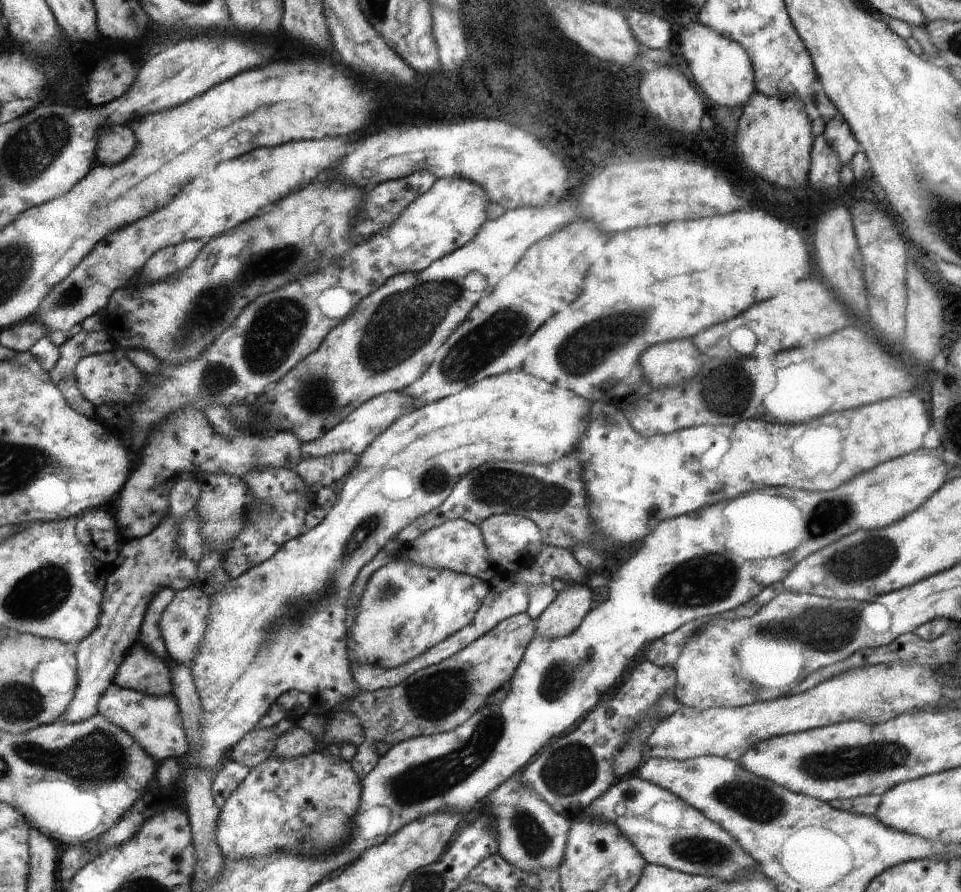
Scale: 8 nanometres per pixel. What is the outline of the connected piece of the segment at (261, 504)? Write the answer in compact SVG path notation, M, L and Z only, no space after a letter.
M267 468L254 471L246 477L240 477L249 485L257 504L257 509L250 512L246 528L242 530L240 539L231 542L229 549L222 554L223 566L230 579L238 578L249 568L262 564L272 558L280 546L288 540L302 536L308 532L304 518L310 508L306 500L306 484L296 474L295 470L288 468Z

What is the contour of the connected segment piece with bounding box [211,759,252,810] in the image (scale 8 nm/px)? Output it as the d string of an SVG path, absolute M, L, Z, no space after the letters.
M234 759L227 761L225 764L220 764L220 767L213 775L211 786L213 801L219 810L251 770L252 768L236 762Z

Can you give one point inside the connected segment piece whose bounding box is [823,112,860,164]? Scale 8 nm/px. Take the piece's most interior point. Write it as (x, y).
(839, 136)

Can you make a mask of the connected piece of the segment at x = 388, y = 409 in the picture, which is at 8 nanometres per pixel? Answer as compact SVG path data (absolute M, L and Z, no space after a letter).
M386 392L385 395L376 396L367 403L363 403L361 407L355 410L347 419L342 420L341 424L332 428L326 435L320 436L312 442L304 442L301 444L301 454L303 458L324 459L332 458L333 455L340 452L350 452L357 457L364 453L368 448L368 444L380 434L384 432L392 422L396 422L401 415L408 414L413 410L412 398L398 392Z

